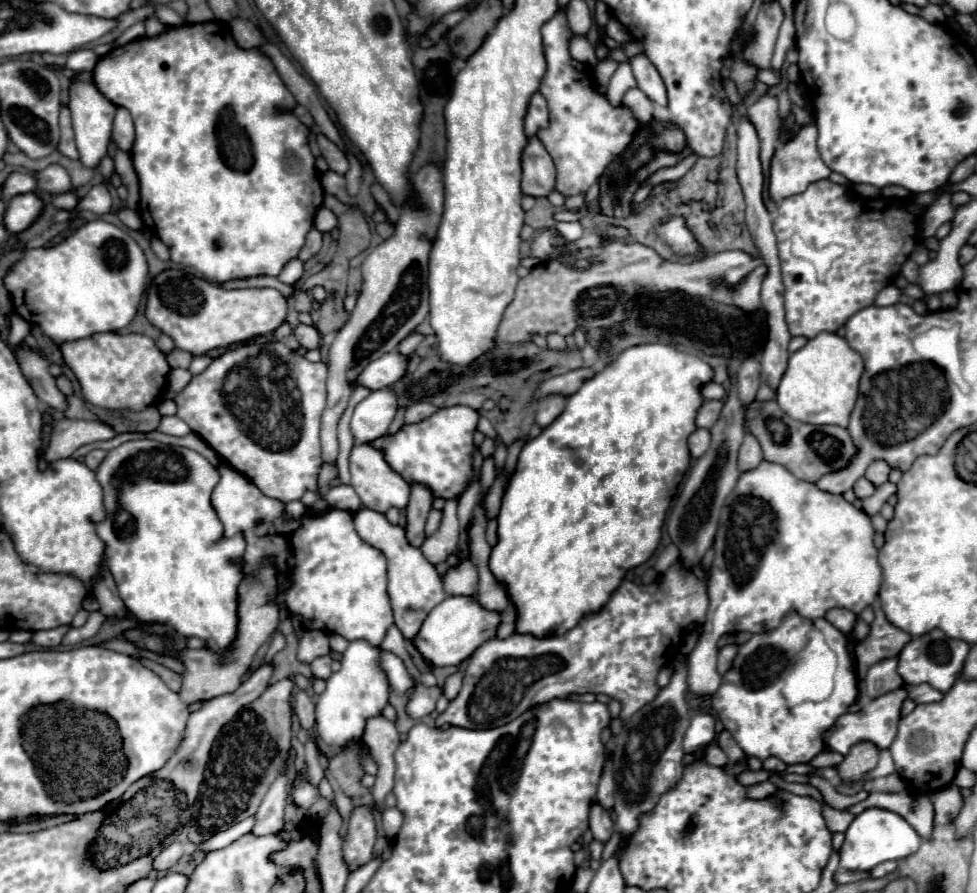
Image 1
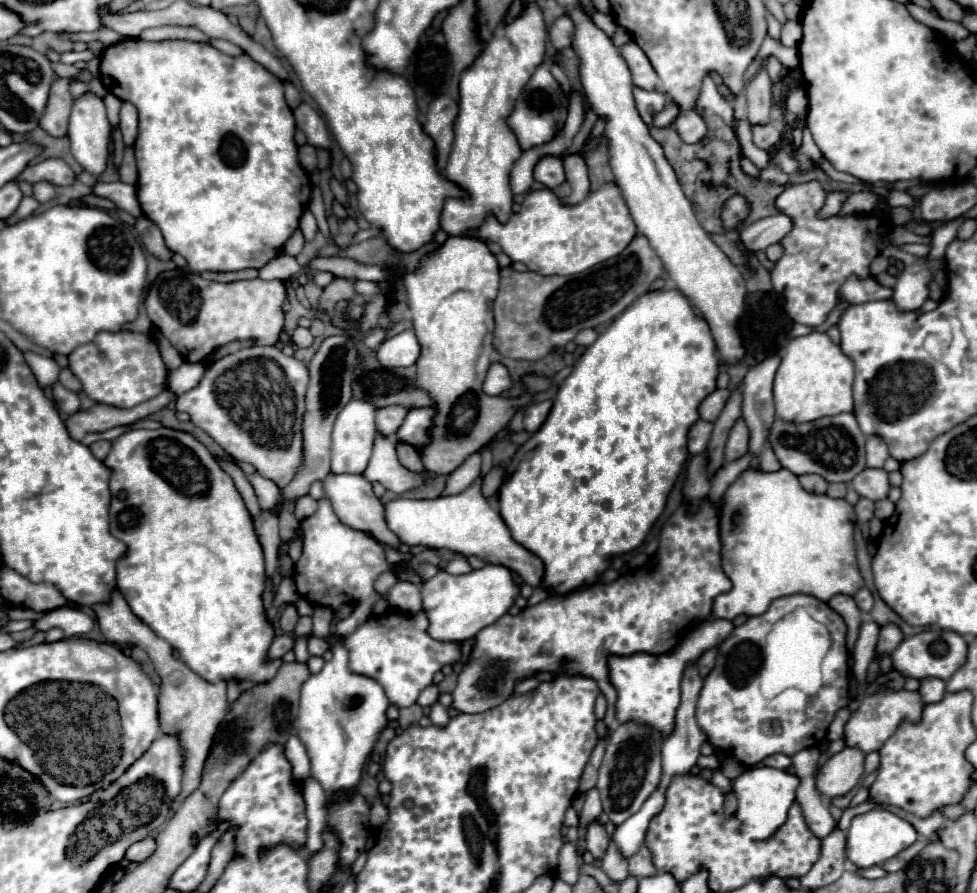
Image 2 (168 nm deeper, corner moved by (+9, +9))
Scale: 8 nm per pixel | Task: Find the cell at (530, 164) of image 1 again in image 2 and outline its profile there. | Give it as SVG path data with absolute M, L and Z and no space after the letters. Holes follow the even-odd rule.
M543 156L533 168L533 178L541 182L545 188L557 188L561 182L565 182L565 172L563 172L563 162L561 158L555 156Z

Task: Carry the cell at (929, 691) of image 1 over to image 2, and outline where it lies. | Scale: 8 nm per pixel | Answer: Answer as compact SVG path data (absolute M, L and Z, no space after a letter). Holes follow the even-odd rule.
M925 678L925 680L921 680L919 694L921 694L921 700L925 704L939 702L943 698L943 694L945 694L945 682L939 680L939 678Z

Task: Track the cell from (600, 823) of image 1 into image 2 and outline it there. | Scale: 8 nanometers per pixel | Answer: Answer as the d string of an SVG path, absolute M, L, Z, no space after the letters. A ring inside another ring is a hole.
M595 820L593 824L587 826L587 836L585 836L585 840L587 840L587 850L593 854L595 860L599 860L599 858L603 858L603 854L605 854L607 844L609 844L611 838L609 838L605 826Z

